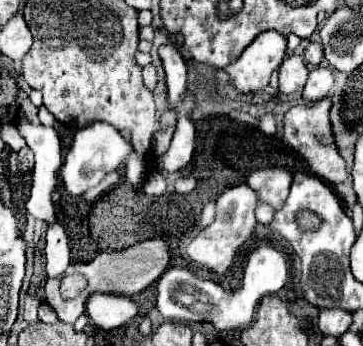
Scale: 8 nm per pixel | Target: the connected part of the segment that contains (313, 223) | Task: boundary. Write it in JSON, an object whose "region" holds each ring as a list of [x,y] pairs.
{"region":[[[303,211],[297,214],[297,223],[300,229],[318,229],[318,225],[322,225],[322,219],[312,212]]]}

